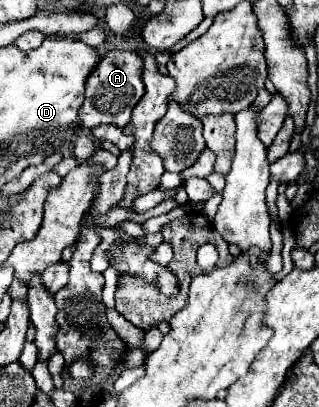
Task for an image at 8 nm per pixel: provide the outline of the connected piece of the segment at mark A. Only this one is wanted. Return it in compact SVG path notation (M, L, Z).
M132 51L106 53L86 81L86 99L84 99L84 105L80 107L80 113L78 113L82 125L88 129L98 127L102 123L126 127L130 121L132 109L136 107L136 103L144 95L142 69L144 69L144 61Z

